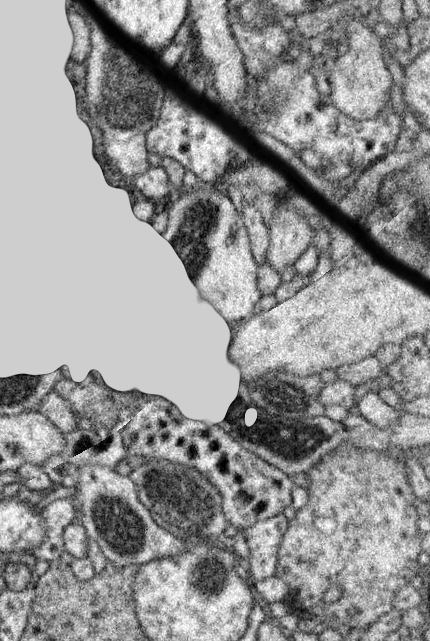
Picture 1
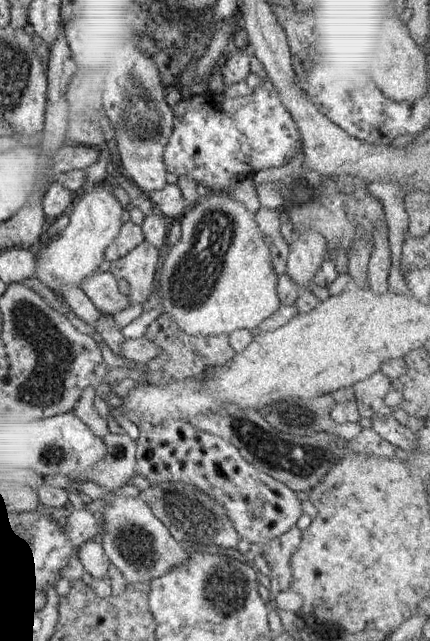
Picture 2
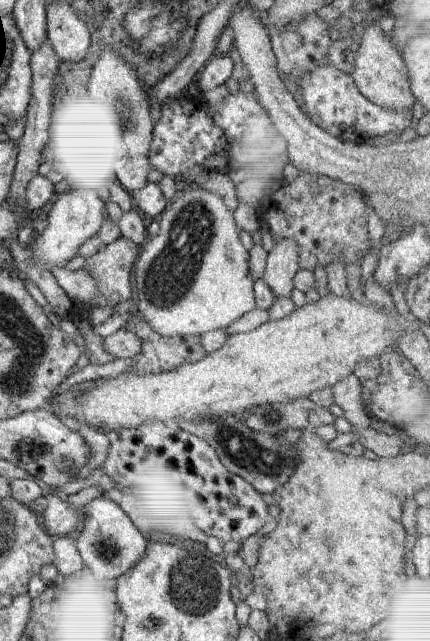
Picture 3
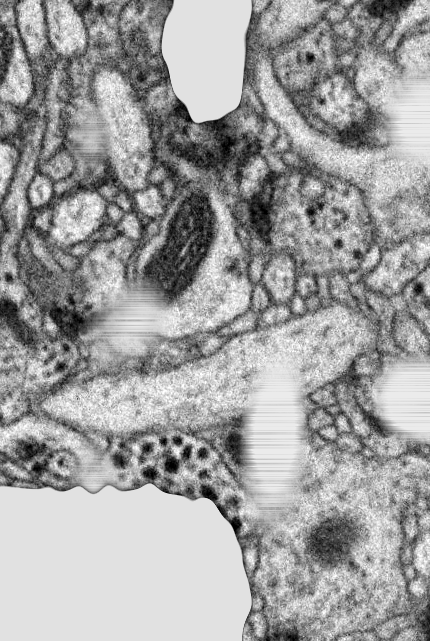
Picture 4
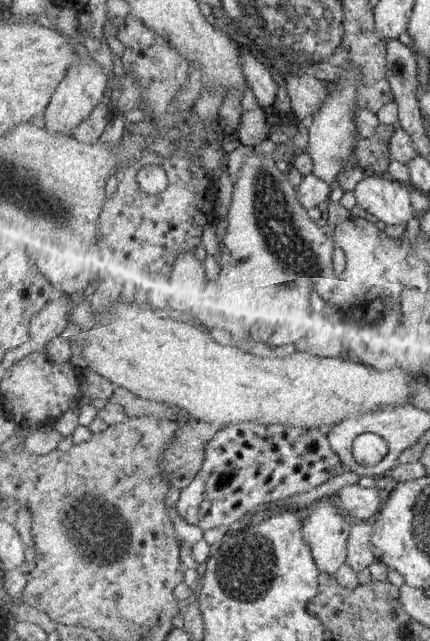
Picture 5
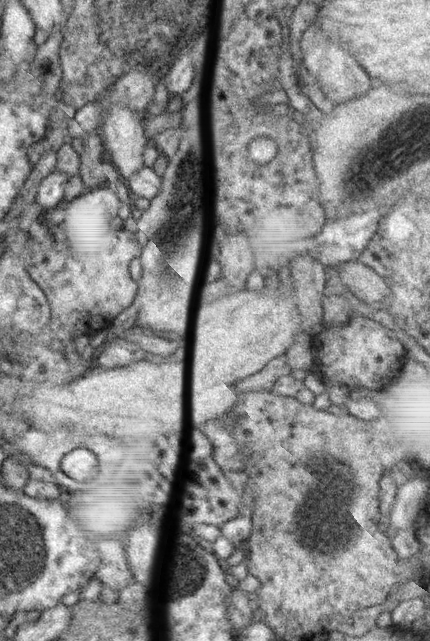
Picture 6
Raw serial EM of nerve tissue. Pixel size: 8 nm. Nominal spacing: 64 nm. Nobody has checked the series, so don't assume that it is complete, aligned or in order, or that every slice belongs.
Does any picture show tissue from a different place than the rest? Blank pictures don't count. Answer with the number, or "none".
none

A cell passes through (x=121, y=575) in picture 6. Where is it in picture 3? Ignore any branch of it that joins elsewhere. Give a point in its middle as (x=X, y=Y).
(x=68, y=561)

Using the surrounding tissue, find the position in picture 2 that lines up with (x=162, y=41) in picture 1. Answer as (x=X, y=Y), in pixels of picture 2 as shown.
(x=204, y=13)

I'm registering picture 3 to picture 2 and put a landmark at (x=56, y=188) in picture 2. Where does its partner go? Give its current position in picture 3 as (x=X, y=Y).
(x=36, y=182)

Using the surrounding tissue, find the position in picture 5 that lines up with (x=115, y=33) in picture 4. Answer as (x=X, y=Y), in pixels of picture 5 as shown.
(x=344, y=20)

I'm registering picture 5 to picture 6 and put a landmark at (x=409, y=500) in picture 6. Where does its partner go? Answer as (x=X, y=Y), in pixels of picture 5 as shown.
(x=5, y=539)

